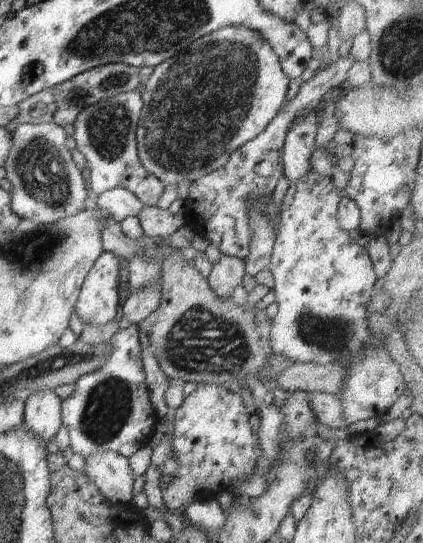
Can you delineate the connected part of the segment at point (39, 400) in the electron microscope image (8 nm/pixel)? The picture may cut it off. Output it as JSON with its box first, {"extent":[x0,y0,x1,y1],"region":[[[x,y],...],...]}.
{"extent":[24,391,62,444],"region":[[[37,391],[24,401],[24,423],[41,441],[47,444],[61,429],[62,399],[55,391]]]}

